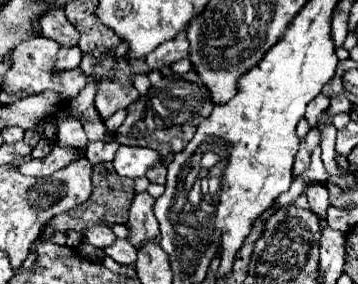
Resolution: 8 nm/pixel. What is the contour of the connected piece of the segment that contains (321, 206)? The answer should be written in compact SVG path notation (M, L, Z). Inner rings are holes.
M308 184L306 186L306 196L310 210L320 218L320 226L326 226L326 210L328 210L328 190L320 184Z

